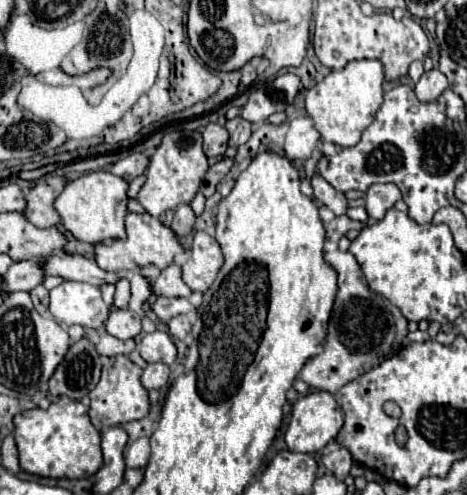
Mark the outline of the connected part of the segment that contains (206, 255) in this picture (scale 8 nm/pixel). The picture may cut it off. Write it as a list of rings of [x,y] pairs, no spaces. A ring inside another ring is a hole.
[[[195,231],[191,255],[183,265],[183,281],[191,291],[205,293],[223,265],[223,255],[213,237],[205,231]]]

